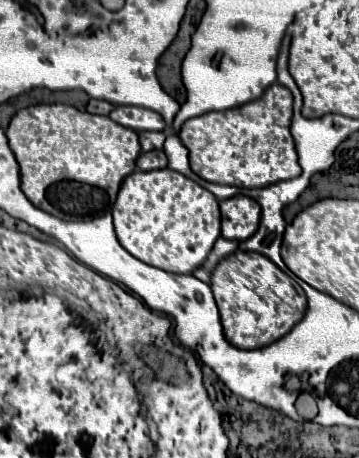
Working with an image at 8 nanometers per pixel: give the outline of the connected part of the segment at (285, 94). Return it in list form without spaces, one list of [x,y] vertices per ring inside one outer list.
[[[272,83],[260,99],[242,107],[188,119],[180,129],[180,139],[190,151],[192,171],[204,181],[234,187],[266,187],[300,175],[290,121],[292,93],[284,85]]]

